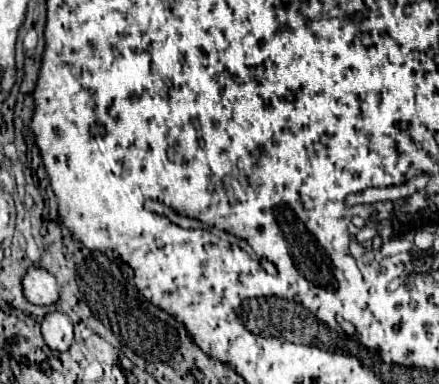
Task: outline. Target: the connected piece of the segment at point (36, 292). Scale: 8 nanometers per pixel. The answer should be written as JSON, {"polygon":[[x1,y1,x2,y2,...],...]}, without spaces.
{"polygon":[[32,265,22,277,22,291,26,299,34,305,52,305,58,299,58,285,52,273]]}

